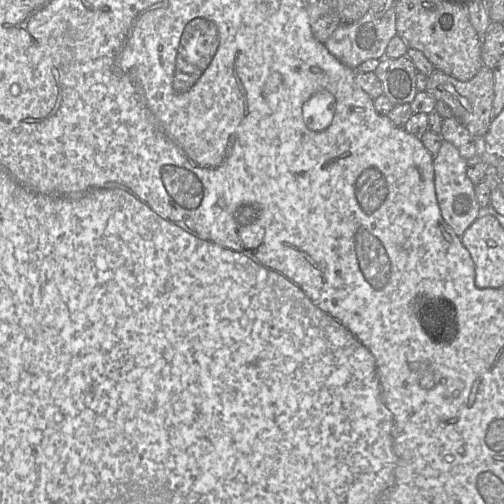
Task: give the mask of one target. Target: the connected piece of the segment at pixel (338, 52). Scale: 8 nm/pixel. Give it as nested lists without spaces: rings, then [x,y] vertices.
[[[394,7],[387,10],[382,17],[375,17],[369,10],[355,22],[340,24],[324,45],[341,63],[351,69],[356,69],[366,60],[384,58],[389,41],[396,35],[396,13]]]

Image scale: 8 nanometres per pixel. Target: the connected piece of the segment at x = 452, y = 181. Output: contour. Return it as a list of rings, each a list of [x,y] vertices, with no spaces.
[[[444,139],[433,159],[434,187],[440,212],[447,225],[459,237],[479,217],[481,209],[475,195],[475,185],[466,173],[466,161],[453,144]]]

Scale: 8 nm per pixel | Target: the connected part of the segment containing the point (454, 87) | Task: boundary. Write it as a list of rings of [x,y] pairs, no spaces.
[[[483,66],[471,80],[466,82],[459,81],[439,69],[434,69],[427,78],[425,91],[437,101],[445,102],[473,138],[486,135],[492,122],[492,106],[494,101],[493,69]]]

